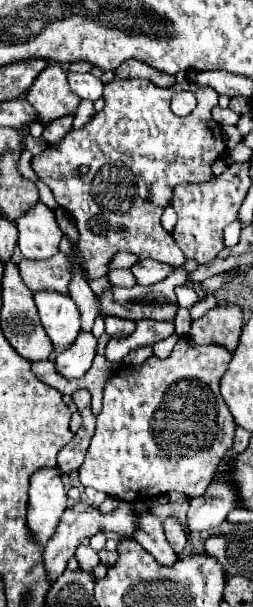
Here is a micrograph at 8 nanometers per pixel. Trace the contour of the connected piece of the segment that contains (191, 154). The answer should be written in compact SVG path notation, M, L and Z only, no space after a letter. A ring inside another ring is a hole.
M115 78L105 86L103 98L105 108L97 112L89 124L85 124L79 130L71 130L59 146L47 146L41 156L33 156L31 160L31 166L37 172L37 176L51 188L57 204L75 218L79 230L79 242L73 252L69 254L59 252L47 262L31 262L31 260L19 262L21 278L33 294L41 290L69 294L73 270L79 270L87 282L107 276L107 264L121 250L127 250L141 260L143 258L167 260L173 266L181 266L185 262L185 256L175 244L173 236L161 226L159 220L161 212L171 202L175 184L205 182L207 178L213 178L211 162L221 158L225 152L225 140L221 128L211 118L211 110L213 106L217 106L217 92L207 86L203 88L193 82L183 82L171 88L159 88L143 78L127 78L127 80ZM183 90L195 94L197 108L187 116L177 116L171 110L171 98ZM79 166L87 166L85 176L77 174Z

